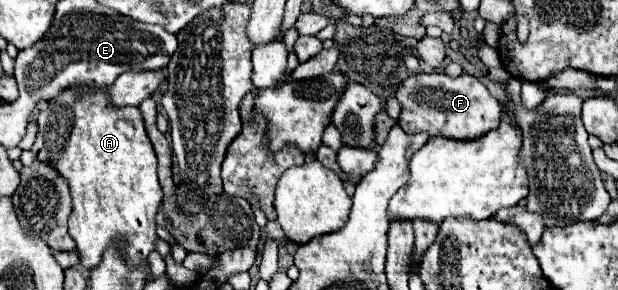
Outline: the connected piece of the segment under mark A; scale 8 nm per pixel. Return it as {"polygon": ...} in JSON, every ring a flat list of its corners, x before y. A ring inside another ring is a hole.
{"polygon":[[81,86,67,88,49,100,49,108,37,116,39,132,33,144,33,154,53,164,67,180,73,196,73,212,69,216,69,234,77,242,77,252,85,268,95,268,101,262,101,254,111,244,113,236,121,234,127,240,127,264,137,266,147,262,147,254,155,250,155,214,163,202,163,192,157,180,157,158,151,140,143,126,143,116,139,108,113,108,105,88]]}

